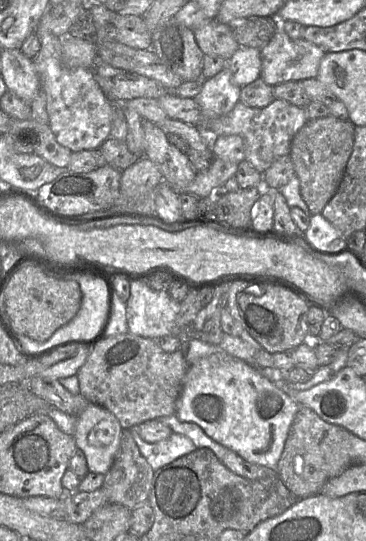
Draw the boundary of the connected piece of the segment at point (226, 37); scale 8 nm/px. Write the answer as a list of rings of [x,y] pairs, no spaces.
[[[215,18],[194,30],[196,42],[205,55],[219,56],[229,61],[240,48],[229,25],[219,23]]]

